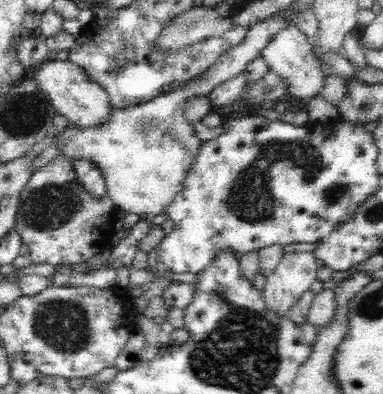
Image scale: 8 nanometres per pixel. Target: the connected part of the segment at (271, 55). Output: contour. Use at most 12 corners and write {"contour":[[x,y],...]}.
{"contour":[[287,23],[262,49],[269,69],[306,99],[323,89],[309,37]]}

